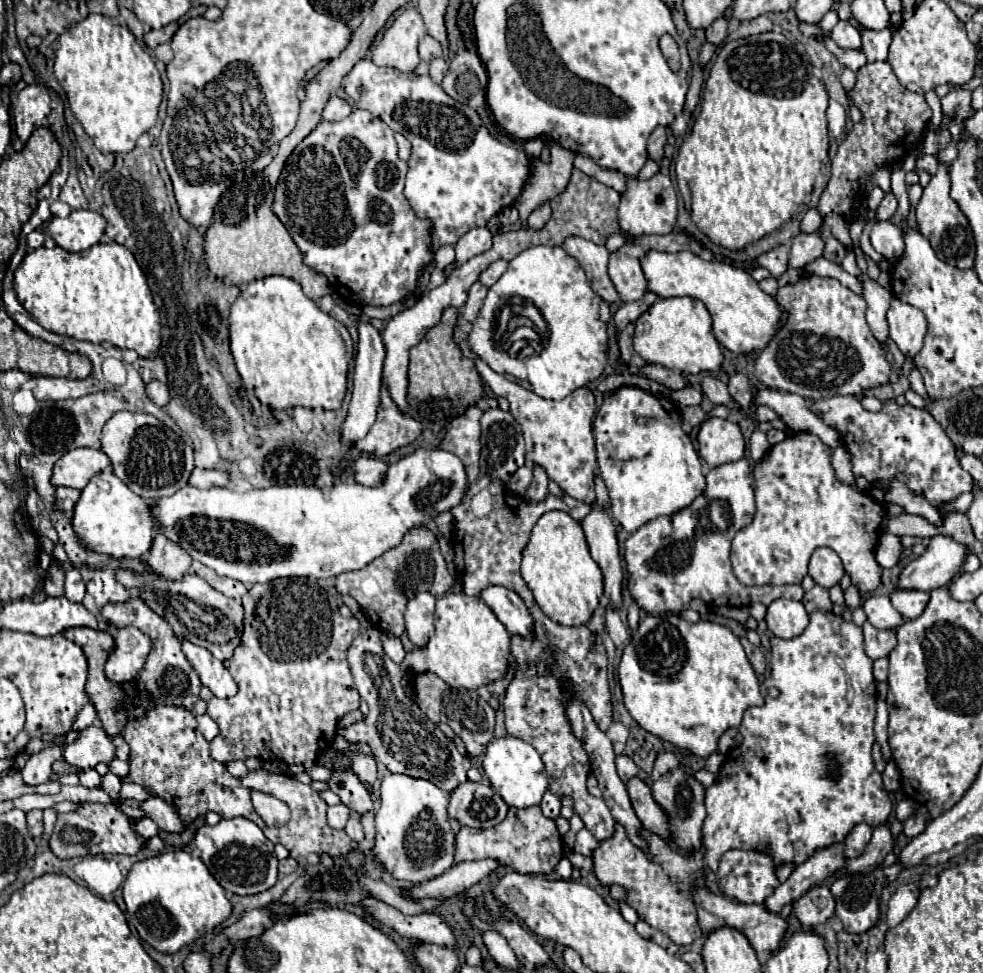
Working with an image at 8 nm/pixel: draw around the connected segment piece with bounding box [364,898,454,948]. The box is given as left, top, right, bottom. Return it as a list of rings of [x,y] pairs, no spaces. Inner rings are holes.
[[[368,898],[364,900],[364,908],[382,924],[388,924],[396,932],[408,938],[416,938],[420,942],[432,942],[438,946],[454,946],[452,930],[446,922],[442,922],[436,914],[420,914],[420,916],[404,916],[396,908],[384,904],[382,900]]]

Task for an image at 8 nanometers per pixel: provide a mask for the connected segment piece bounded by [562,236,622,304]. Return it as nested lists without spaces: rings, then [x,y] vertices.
[[[568,238],[562,248],[578,260],[582,270],[586,272],[586,278],[590,282],[590,288],[598,298],[602,298],[608,304],[620,304],[620,296],[608,276],[608,258],[610,252],[604,246],[592,244],[590,240],[584,238]]]

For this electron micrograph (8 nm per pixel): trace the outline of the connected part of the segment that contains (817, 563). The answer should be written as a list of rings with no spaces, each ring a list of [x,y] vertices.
[[[816,548],[814,554],[810,556],[808,574],[812,576],[812,580],[816,584],[830,588],[830,586],[838,584],[840,578],[844,576],[844,566],[842,566],[840,556],[836,552],[832,552],[830,548]]]

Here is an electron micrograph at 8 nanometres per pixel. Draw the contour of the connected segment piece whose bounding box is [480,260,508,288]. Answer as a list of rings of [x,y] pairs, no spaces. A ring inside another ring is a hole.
[[[496,260],[494,264],[490,264],[490,266],[480,274],[480,282],[482,282],[486,288],[490,288],[490,286],[506,272],[506,268],[508,268],[508,262],[506,262],[506,260]]]

